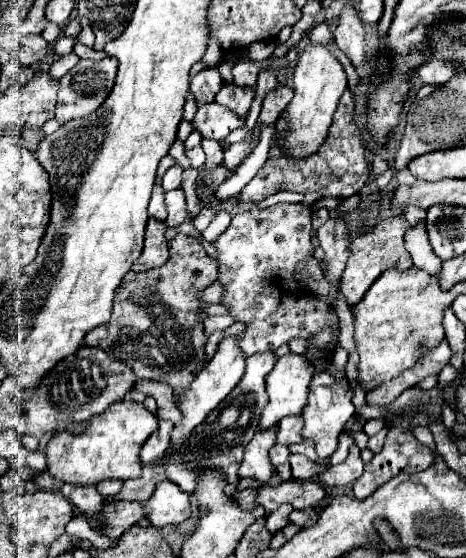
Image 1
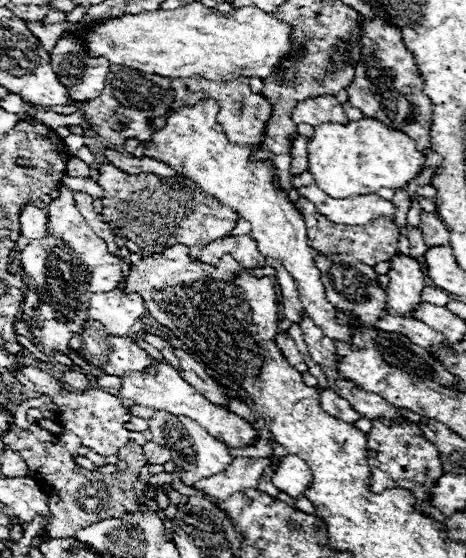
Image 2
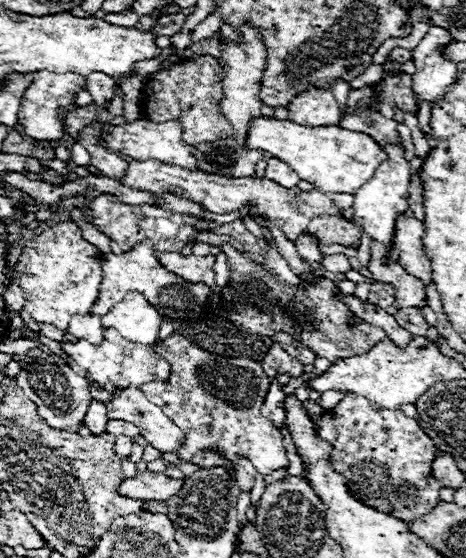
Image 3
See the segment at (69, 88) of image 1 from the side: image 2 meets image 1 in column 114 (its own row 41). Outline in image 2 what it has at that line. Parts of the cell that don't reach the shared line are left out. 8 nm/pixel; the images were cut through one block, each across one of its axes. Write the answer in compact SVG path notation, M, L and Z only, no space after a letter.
M64 36L56 44L50 62L60 84L68 88L68 96L72 96L74 102L96 98L102 92L110 70L108 60L90 58L86 48L74 36Z

